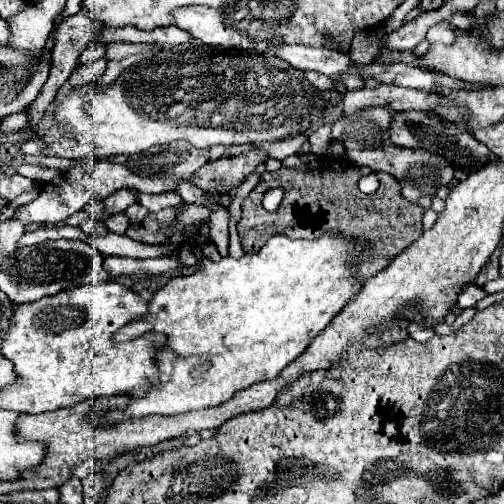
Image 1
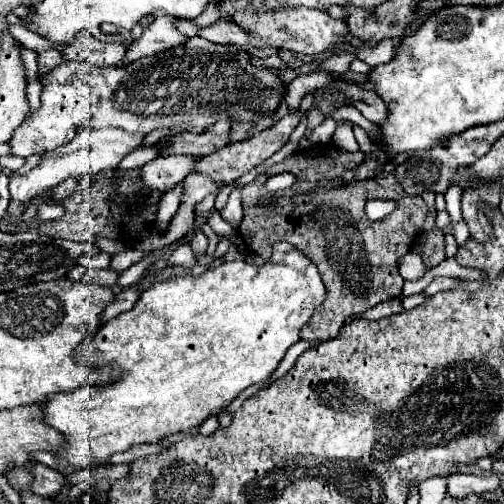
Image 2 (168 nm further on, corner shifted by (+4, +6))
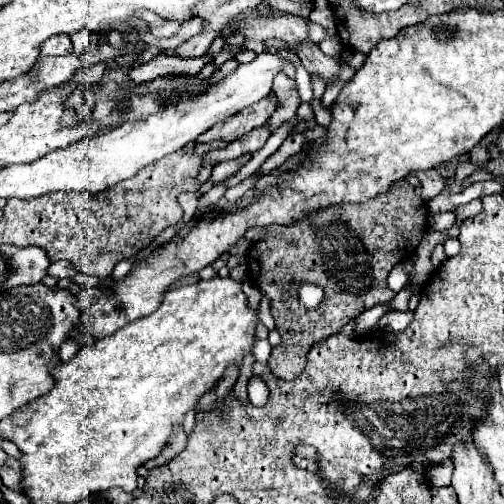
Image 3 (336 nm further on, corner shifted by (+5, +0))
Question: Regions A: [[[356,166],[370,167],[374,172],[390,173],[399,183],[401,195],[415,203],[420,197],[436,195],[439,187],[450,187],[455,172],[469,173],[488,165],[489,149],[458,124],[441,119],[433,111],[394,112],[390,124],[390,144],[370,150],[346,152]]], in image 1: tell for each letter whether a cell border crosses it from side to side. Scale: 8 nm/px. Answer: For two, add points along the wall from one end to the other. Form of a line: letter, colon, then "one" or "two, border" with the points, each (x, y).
A: two, border (390, 144), (410, 146), (438, 153), (456, 171)

